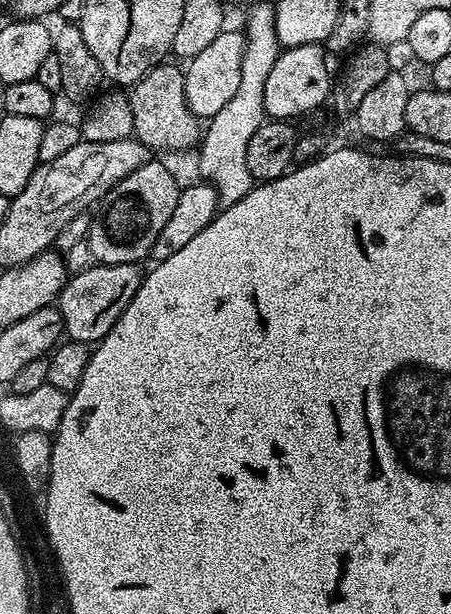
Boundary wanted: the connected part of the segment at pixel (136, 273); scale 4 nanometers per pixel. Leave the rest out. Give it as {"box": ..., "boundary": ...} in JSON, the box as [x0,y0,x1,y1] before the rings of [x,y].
{"box":[56,263,144,344],"boundary":[[[139,263],[132,264],[90,264],[87,270],[79,274],[71,273],[66,280],[66,287],[56,299],[58,310],[62,314],[62,328],[65,337],[76,342],[96,344],[120,320],[120,312],[128,308],[128,300],[136,296],[144,277],[144,270]]]}

